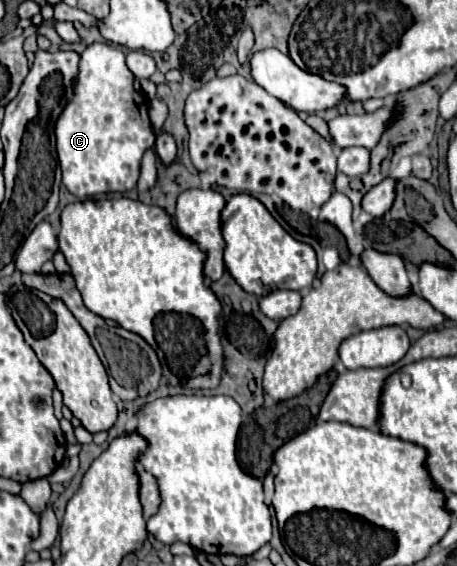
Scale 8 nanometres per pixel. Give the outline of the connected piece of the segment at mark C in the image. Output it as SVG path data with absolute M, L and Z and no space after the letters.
M93 43L85 49L75 81L75 95L63 109L63 115L59 115L59 123L55 123L55 137L63 185L75 197L85 199L97 193L125 193L137 185L143 151L153 147L155 133L147 117L147 97L133 89L133 75L125 65L125 53L121 49L111 47L109 43Z

